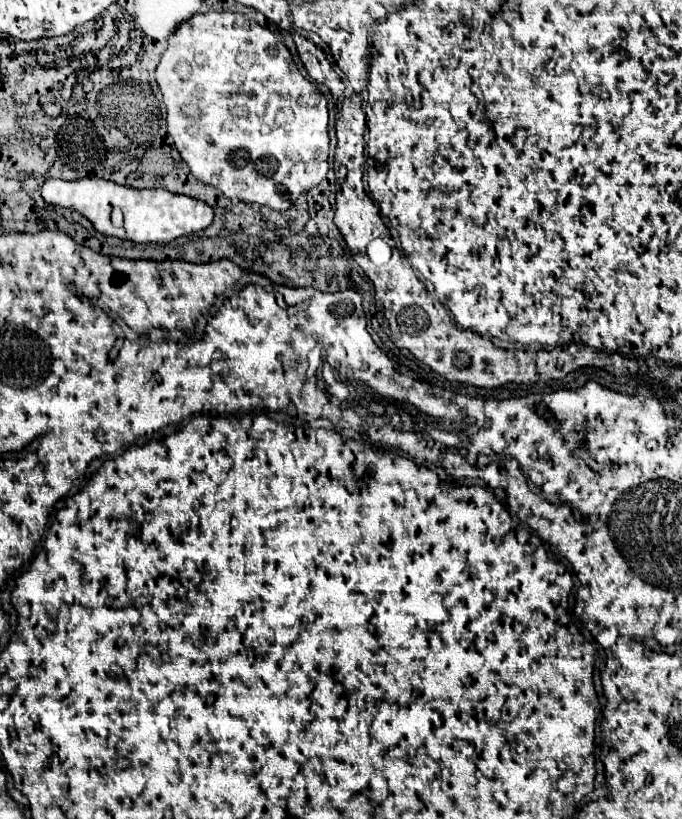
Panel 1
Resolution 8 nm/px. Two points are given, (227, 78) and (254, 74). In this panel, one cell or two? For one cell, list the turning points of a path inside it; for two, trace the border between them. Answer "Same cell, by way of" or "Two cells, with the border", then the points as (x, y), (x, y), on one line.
Same cell, by way of (230, 67)

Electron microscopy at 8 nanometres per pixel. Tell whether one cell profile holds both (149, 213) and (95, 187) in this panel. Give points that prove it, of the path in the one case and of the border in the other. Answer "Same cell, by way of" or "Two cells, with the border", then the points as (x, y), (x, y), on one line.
Same cell, by way of (122, 203)

